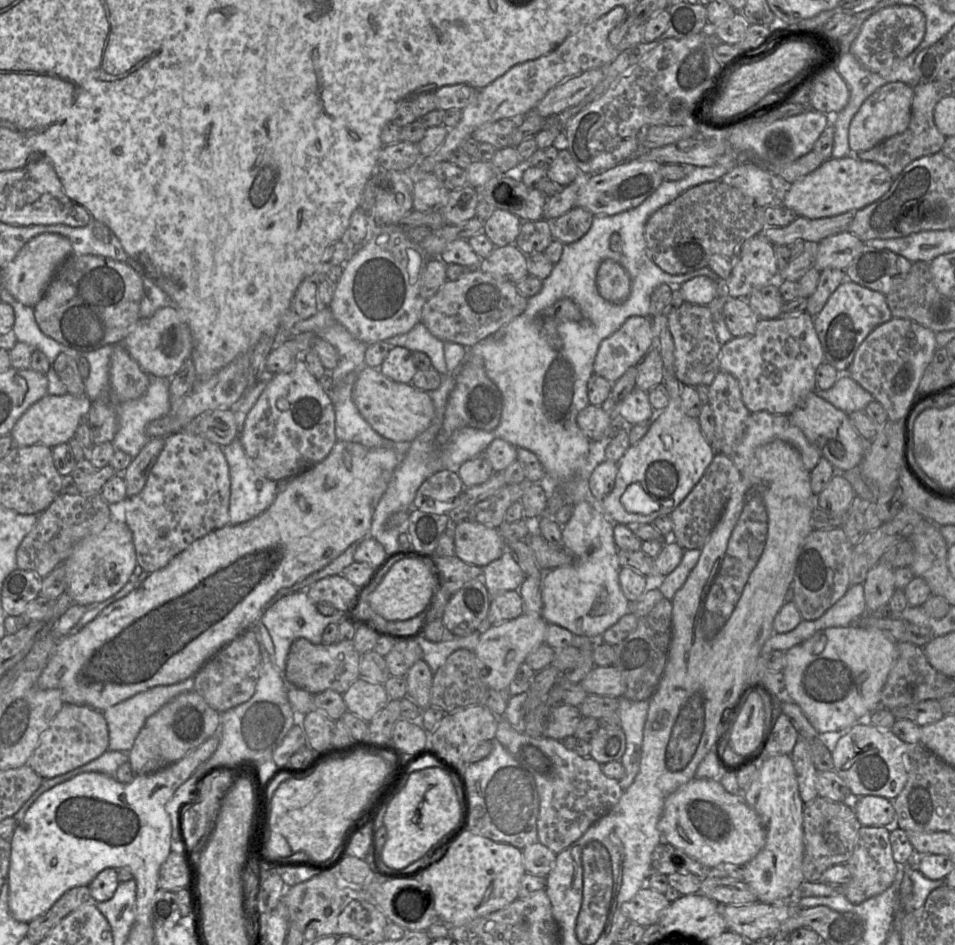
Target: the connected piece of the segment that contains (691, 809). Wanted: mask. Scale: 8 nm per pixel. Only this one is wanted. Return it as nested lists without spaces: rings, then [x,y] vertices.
[[[694,777],[671,793],[664,802],[658,830],[661,840],[708,867],[744,866],[766,843],[766,832],[744,795],[727,792],[718,779]]]

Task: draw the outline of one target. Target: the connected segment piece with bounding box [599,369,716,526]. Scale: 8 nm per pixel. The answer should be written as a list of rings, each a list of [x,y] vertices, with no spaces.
[[[664,369],[664,380],[668,394],[669,404],[650,421],[646,435],[636,444],[630,446],[623,458],[618,463],[618,472],[613,490],[601,501],[601,510],[615,524],[626,526],[649,525],[661,516],[670,514],[690,493],[699,482],[706,469],[712,462],[716,452],[706,441],[697,419],[687,416],[682,410],[681,384],[674,373]]]

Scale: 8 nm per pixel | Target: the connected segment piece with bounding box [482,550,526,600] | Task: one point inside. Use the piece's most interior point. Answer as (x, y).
(504, 574)

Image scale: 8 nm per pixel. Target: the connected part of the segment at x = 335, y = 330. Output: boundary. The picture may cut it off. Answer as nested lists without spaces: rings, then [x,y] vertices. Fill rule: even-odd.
[[[320,308],[317,313],[304,320],[299,320],[293,327],[293,335],[312,332],[329,342],[339,354],[337,367],[329,372],[332,388],[340,383],[349,373],[364,366],[367,344],[356,339],[333,316],[329,308]]]

